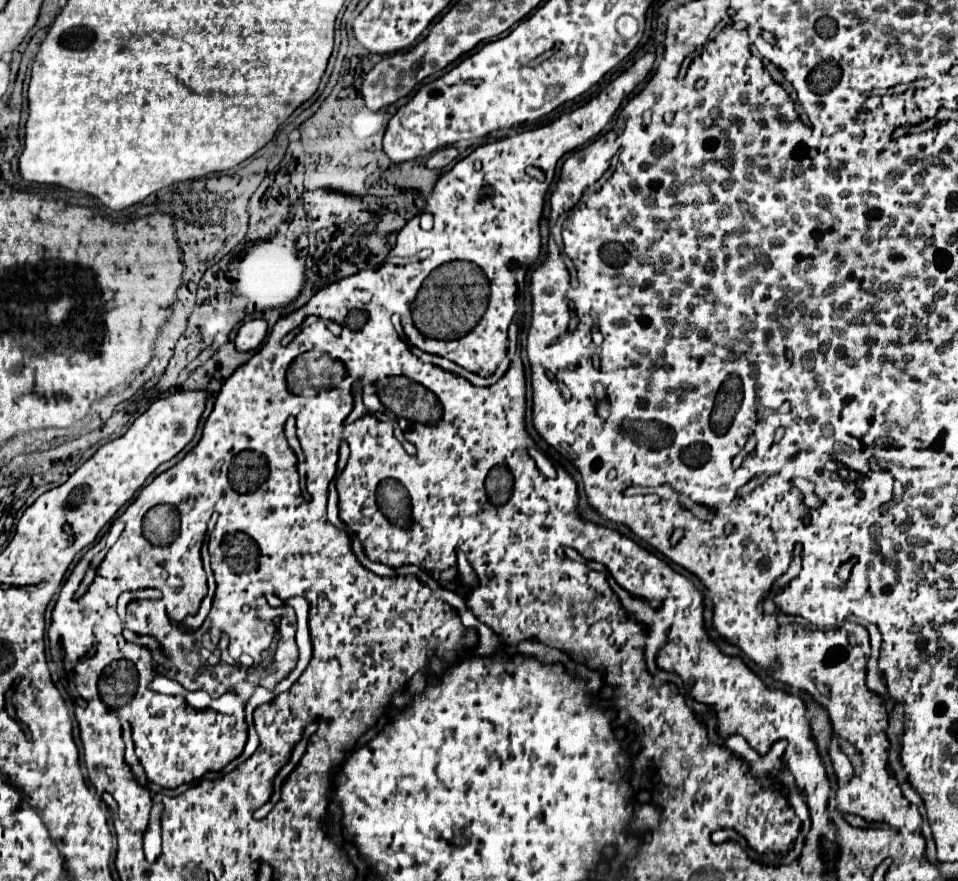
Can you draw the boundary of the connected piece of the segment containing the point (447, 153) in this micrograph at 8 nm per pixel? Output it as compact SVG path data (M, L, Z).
M444 147L440 151L436 151L434 155L428 157L426 167L428 169L444 169L448 163L452 163L458 157L458 149L456 147Z

